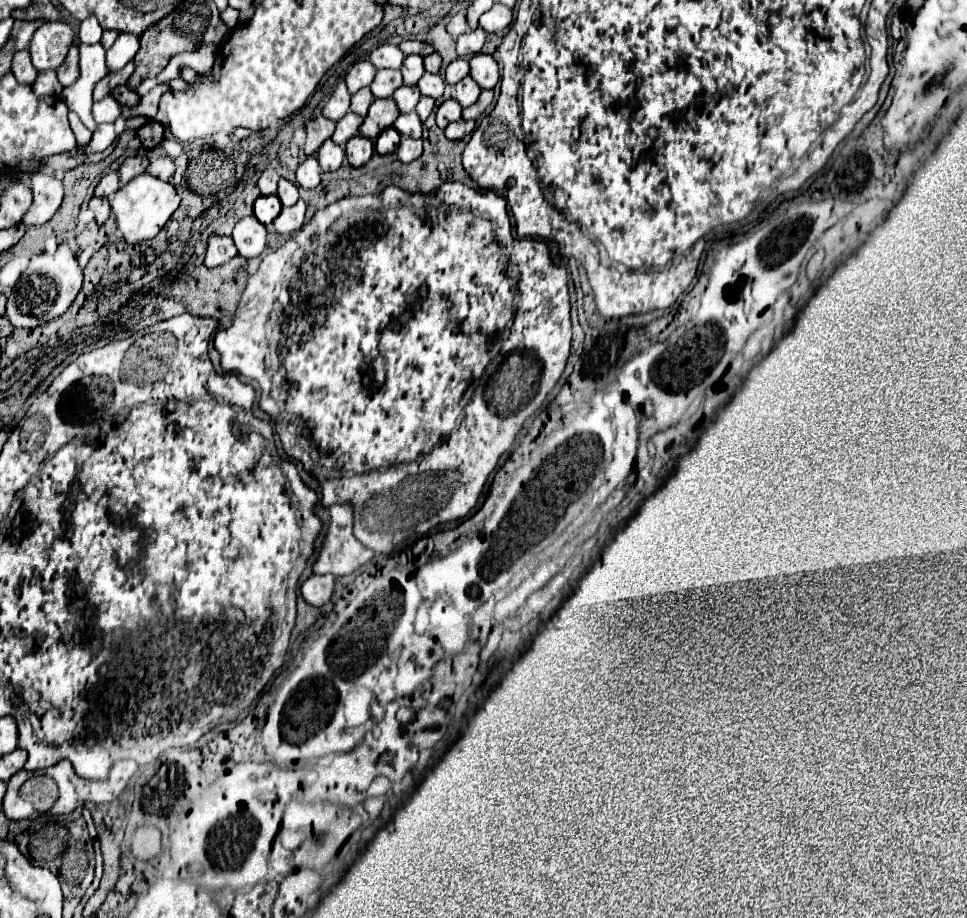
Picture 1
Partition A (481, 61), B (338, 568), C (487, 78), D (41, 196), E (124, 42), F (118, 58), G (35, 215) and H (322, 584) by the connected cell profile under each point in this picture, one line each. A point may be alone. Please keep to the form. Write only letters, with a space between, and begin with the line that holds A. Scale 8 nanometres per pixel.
A C
B
D G
E F
H

